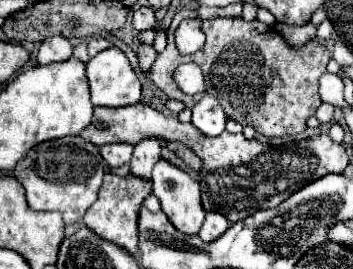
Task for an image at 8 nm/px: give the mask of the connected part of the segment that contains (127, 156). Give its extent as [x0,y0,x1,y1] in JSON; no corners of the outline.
[101,144,133,168]

